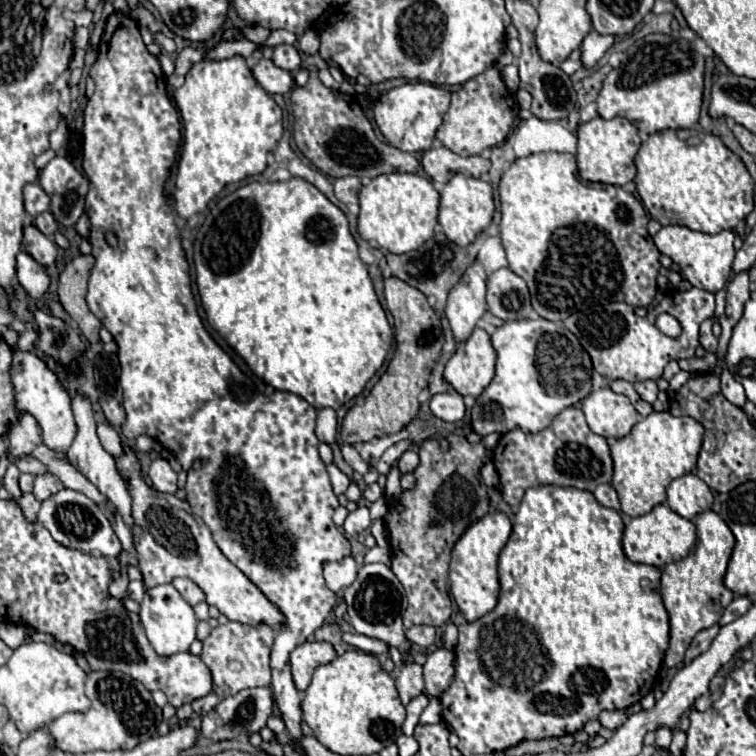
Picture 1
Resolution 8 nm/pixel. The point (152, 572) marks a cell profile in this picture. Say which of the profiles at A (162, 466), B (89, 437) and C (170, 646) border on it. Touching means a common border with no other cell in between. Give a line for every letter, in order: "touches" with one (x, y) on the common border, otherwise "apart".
A: touches (157, 488)
B: touches (126, 490)
C: touches (158, 584)

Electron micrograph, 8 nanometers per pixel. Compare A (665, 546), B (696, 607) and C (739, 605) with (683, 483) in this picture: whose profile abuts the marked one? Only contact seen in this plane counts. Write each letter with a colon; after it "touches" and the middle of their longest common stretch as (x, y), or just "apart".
A: touches (677, 512)
B: touches (700, 513)
C: apart

